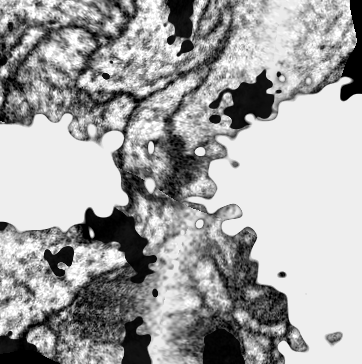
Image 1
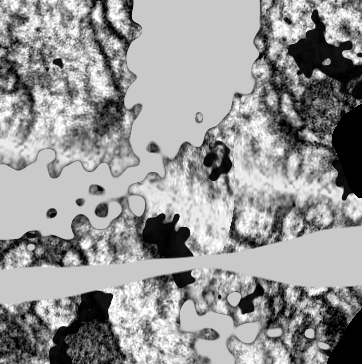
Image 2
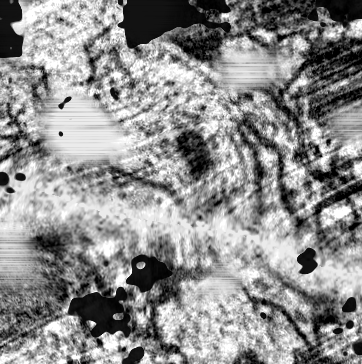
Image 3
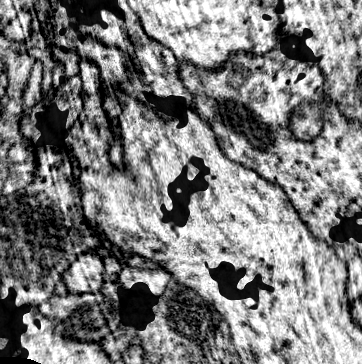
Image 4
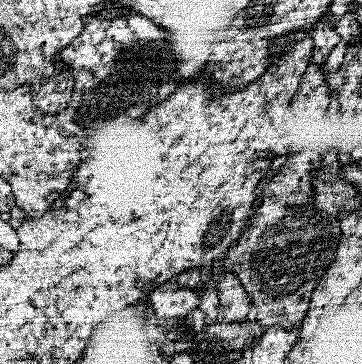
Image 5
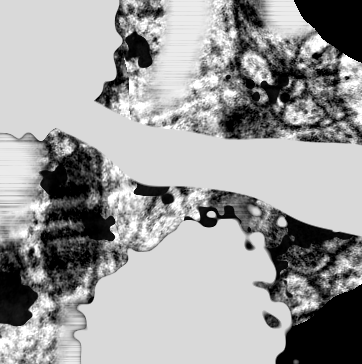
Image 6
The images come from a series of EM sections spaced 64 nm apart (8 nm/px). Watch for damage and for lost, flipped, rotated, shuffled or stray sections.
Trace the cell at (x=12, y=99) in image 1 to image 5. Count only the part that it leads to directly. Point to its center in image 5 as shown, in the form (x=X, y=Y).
(x=119, y=65)

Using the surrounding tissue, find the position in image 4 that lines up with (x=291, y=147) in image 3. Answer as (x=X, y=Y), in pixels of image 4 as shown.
(x=91, y=180)

